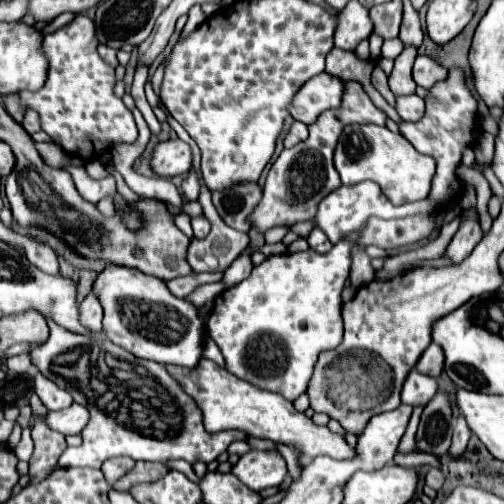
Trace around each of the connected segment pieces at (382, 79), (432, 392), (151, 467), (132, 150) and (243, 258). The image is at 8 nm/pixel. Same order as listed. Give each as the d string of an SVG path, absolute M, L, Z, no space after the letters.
M376 68L376 70L372 72L372 84L374 84L374 88L384 96L384 100L394 108L394 106L396 106L396 102L394 102L396 98L394 98L394 94L392 94L390 88L388 88L388 76L386 76L382 70Z
M412 370L402 388L402 402L408 406L426 406L438 392L438 382Z
M136 462L136 466L128 474L118 478L114 488L120 490L120 492L126 492L126 490L130 490L136 484L160 480L166 472L168 472L168 468L162 462Z
M136 108L132 110L132 114L134 114L134 120L138 124L138 138L136 138L136 142L124 144L124 146L116 146L116 150L112 150L112 162L104 166L106 170L110 168L110 170L118 172L120 176L134 174L132 164L134 164L136 156L140 156L144 152L144 148L146 148L146 144L150 140L150 128L148 128L146 120L142 118L142 114Z
M240 254L234 262L232 262L232 266L224 272L224 282L226 282L226 286L236 286L240 280L244 280L250 272L252 272L252 268L254 268L254 264L252 264L252 258L250 256L246 256L246 254Z

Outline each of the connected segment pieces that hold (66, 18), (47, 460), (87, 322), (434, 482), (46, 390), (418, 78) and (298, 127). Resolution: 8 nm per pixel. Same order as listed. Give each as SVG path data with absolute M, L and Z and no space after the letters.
M64 13L55 18L50 24L48 24L43 30L42 34L46 36L47 34L50 34L52 32L55 32L56 30L66 26L69 24L74 18L75 14L73 13Z
M46 416L34 418L34 426L32 426L32 440L34 440L34 454L30 458L32 482L40 482L42 478L46 478L52 472L52 468L58 464L58 458L66 448L64 434L56 434L54 430L48 430L44 418Z
M88 294L80 304L80 322L92 332L102 332L102 306L94 294Z
M430 467L428 473L425 476L425 483L434 490L439 490L442 487L444 481L445 478L442 472L439 469Z
M36 372L34 376L34 390L48 410L62 410L72 404L72 396L60 386L56 386L52 380L44 378L44 374L40 372Z
M418 56L414 62L414 82L422 88L432 88L436 82L444 82L448 76L448 70L442 68L438 62L434 62L428 56Z
M294 122L294 124L290 126L286 138L284 138L284 146L286 146L286 148L292 148L294 144L298 144L298 142L302 142L302 140L306 140L306 138L308 138L308 126L302 124L302 122Z

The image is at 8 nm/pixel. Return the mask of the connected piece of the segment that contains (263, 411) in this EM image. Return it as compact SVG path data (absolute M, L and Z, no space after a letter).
M200 358L196 368L182 368L182 366L172 366L172 364L166 364L164 368L168 370L168 374L172 374L172 378L176 378L176 382L180 382L180 386L186 390L186 394L190 394L190 398L200 406L204 426L208 432L236 428L236 430L242 430L256 438L284 442L288 446L292 446L294 450L298 450L308 460L316 458L320 454L326 454L332 458L352 458L354 456L354 448L348 446L342 436L332 434L326 426L314 426L314 422L308 416L294 410L292 402L288 402L280 394L264 392L264 390L236 378L234 374L226 372L224 368L220 368L216 362L212 362L208 358Z

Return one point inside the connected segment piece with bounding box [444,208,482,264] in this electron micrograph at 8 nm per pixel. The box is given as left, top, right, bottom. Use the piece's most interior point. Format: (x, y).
(469, 234)

